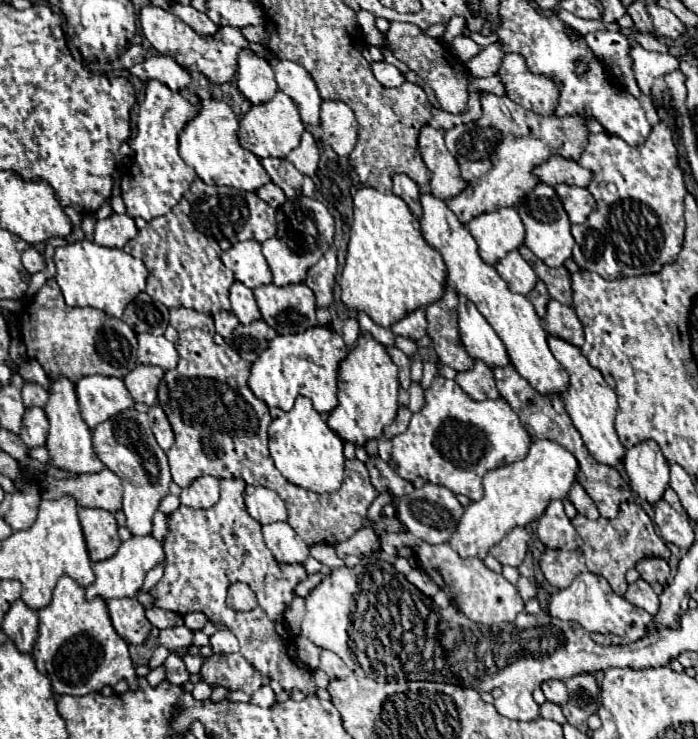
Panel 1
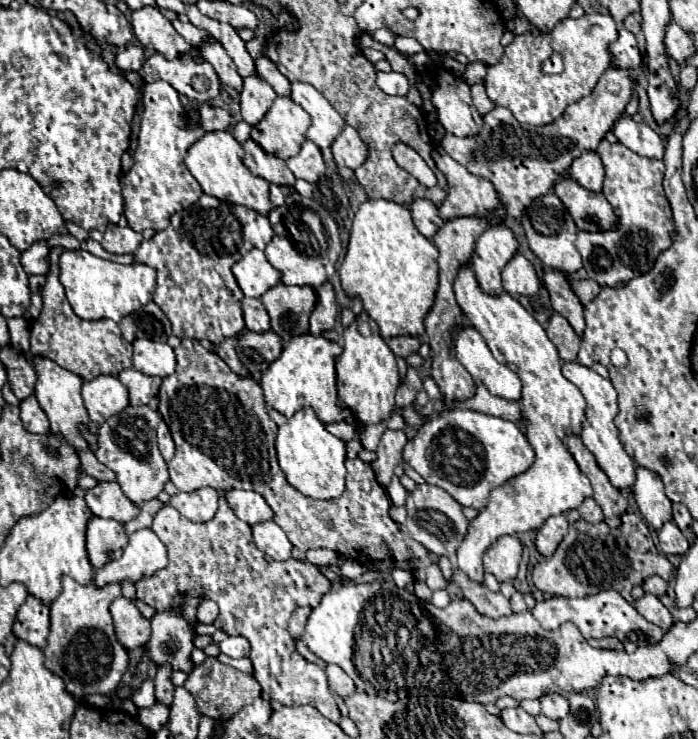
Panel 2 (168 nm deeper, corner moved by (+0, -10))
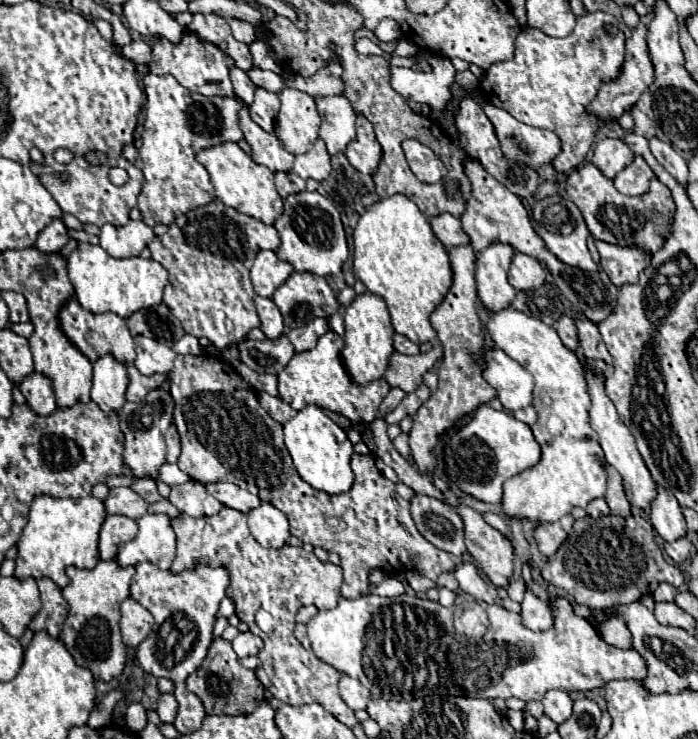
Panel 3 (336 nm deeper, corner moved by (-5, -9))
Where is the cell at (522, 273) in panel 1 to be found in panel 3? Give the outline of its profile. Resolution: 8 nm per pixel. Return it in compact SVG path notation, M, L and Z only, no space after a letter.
M514 253L512 265L508 271L508 281L514 289L520 289L520 291L538 289L546 281L546 273L538 259L524 253Z

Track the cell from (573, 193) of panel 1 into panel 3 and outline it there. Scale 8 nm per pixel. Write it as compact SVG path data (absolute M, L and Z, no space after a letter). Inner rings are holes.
M584 163L582 167L578 167L576 171L568 175L566 193L582 211L590 233L598 241L606 241L612 245L620 245L620 247L634 245L634 247L642 247L642 251L652 255L668 239L668 231L674 223L676 205L672 201L672 193L656 177L650 181L650 191L646 195L630 197L630 195L622 195L620 191L616 191L614 179L606 179L602 171L594 167L594 163ZM610 205L616 209L616 215L610 215L610 211L606 209Z

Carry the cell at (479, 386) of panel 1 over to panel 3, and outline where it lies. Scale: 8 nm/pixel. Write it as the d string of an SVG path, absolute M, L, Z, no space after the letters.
M530 405L530 407L526 407L526 409L520 409L520 411L514 411L512 413L516 419L520 419L520 421L524 421L526 425L534 425L536 423L536 419L538 419L538 413L536 413L536 409Z

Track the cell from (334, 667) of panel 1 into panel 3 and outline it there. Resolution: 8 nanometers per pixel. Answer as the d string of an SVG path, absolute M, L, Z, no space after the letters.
M342 675L340 679L340 695L354 711L366 709L366 703L370 701L370 691L358 679L352 679L348 675Z

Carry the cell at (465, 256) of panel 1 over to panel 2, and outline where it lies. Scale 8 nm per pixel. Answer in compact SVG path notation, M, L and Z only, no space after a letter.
M463 264L457 270L453 292L463 314L485 338L493 356L521 378L521 406L527 418L525 434L535 450L535 462L527 472L513 476L505 484L493 488L487 506L469 524L469 532L457 548L457 566L467 572L471 580L483 582L481 558L489 550L489 546L493 546L501 536L537 530L549 516L565 514L571 508L579 508L585 498L593 496L589 478L579 470L575 458L563 446L563 438L567 434L581 432L581 426L585 422L585 398L581 396L577 386L573 386L561 374L561 358L541 324L513 296L509 296L507 292L487 294L485 290L481 290L469 264Z

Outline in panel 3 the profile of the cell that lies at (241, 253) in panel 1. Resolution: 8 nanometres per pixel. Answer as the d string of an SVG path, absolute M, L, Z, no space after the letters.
M260 251L250 271L256 295L272 297L272 293L290 277L294 267L276 257L274 251Z

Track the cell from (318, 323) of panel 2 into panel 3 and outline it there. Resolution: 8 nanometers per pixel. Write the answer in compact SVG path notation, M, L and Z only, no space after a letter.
M314 319L312 323L308 323L306 327L300 327L300 329L290 329L286 333L286 337L290 339L290 343L294 345L294 351L296 353L302 353L302 351L308 351L316 345L316 339L322 337L326 331L328 331L328 321L326 319Z

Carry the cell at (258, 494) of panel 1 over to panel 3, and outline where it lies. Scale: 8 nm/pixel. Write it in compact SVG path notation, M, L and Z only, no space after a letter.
M218 481L218 483L206 483L204 485L206 491L210 491L210 495L214 495L222 505L238 509L242 513L254 509L260 505L260 497L252 495L246 489L240 489L234 483L226 483L226 481Z

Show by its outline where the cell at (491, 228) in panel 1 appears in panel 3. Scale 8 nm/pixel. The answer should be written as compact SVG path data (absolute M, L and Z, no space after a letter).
M494 243L484 249L476 259L476 289L482 305L488 311L506 309L516 289L508 283L508 267L514 249L504 243Z

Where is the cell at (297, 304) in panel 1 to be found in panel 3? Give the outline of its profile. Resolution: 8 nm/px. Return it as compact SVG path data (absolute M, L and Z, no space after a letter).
M292 273L288 281L276 289L272 301L278 305L286 331L302 327L316 317L332 317L340 303L328 281L314 273Z

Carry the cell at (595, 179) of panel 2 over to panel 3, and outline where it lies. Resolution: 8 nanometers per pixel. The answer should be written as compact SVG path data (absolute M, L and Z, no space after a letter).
M602 139L594 149L594 165L610 179L626 169L634 157L634 151L624 139Z

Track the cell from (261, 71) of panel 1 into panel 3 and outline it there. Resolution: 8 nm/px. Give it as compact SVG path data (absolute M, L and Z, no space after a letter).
M258 89L254 103L248 109L250 109L252 121L258 123L264 131L272 133L276 129L276 115L280 109L280 99L276 93L266 91L266 89Z

